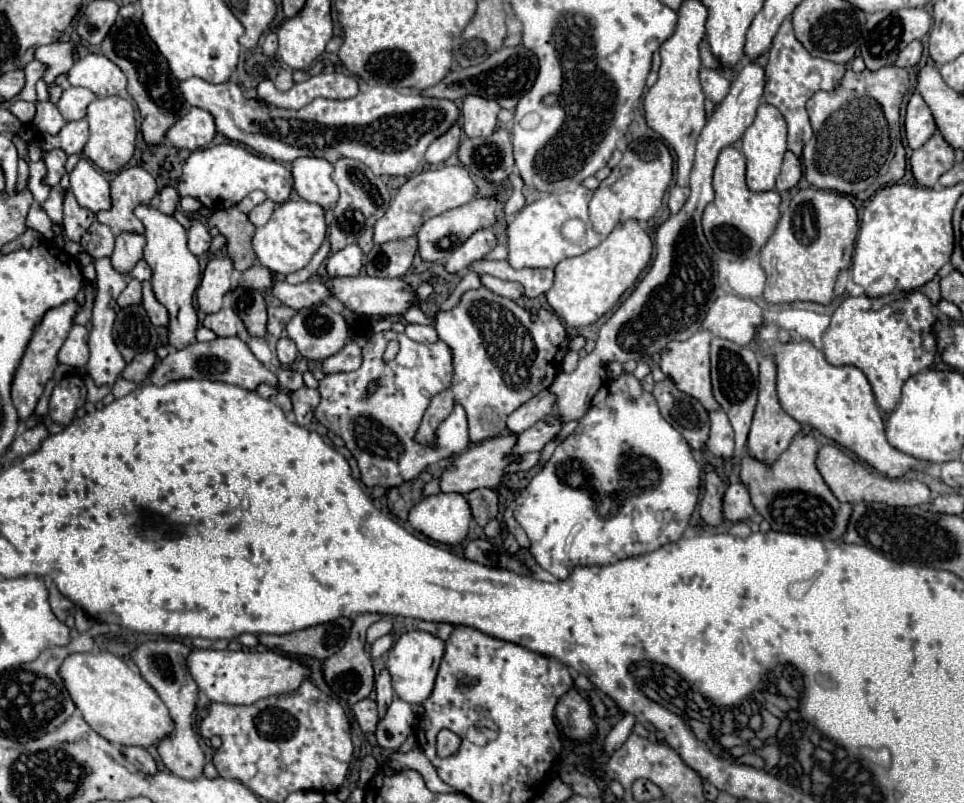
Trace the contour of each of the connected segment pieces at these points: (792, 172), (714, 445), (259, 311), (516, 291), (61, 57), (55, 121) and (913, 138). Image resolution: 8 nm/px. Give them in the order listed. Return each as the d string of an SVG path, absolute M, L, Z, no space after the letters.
M786 152L784 156L784 164L782 164L782 174L776 182L776 190L782 192L782 190L790 190L798 184L802 176L802 166L800 166L800 160L792 154L792 152Z
M718 408L708 414L710 418L710 436L706 448L720 458L730 458L734 454L734 432L730 428L728 416Z
M234 290L232 292L232 308L242 318L250 336L264 338L266 336L266 304L258 290Z
M482 276L482 286L490 288L492 292L506 296L510 300L518 300L524 294L524 288L520 282L506 282L506 280L500 280L494 276Z
M70 40L70 42L62 42L62 44L52 42L52 44L46 44L46 46L38 46L36 52L34 52L34 58L48 66L46 74L44 74L44 80L50 88L50 100L52 102L56 102L58 96L62 96L62 88L54 86L54 78L72 68L72 64L74 64L72 50L74 48L78 48L78 44L74 40Z
M38 102L36 116L32 122L40 132L46 132L46 134L58 134L64 126L64 118L52 102Z
M914 92L908 100L904 130L906 130L908 146L912 150L920 148L936 132L936 122L932 118L932 112L918 92Z

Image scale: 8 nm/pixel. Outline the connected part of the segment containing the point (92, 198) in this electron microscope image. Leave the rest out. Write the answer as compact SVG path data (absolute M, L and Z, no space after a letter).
M80 158L78 164L74 166L74 170L70 172L70 190L76 196L78 204L84 208L90 208L94 214L98 210L106 210L110 208L110 182L104 178L104 174L100 174L86 158Z

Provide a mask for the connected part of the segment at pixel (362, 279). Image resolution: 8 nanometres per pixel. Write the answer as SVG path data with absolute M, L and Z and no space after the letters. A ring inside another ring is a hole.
M344 276L344 278L328 278L326 286L332 298L340 300L346 308L362 316L400 316L414 302L412 288L402 278L374 278L374 276Z

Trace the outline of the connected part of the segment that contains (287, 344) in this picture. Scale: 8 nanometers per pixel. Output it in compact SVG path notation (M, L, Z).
M286 336L278 340L276 350L278 350L278 358L280 358L282 364L292 364L294 358L296 358L296 354L298 354L296 344L294 344L290 338L286 338Z

